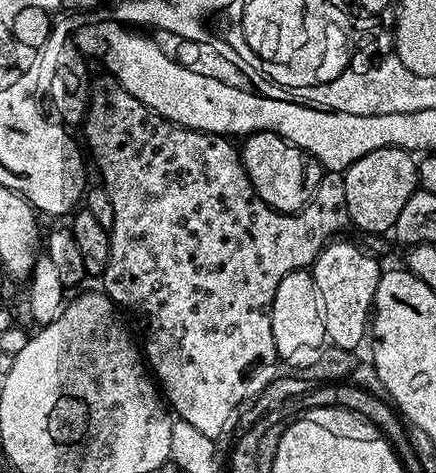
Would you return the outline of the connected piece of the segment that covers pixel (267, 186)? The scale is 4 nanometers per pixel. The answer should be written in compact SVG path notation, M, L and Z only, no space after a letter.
M256 130L240 143L239 153L245 166L247 176L255 188L257 195L266 202L272 210L284 214L294 214L302 210L311 200L315 189L315 160L305 150L300 150L286 138L280 138L271 130Z

